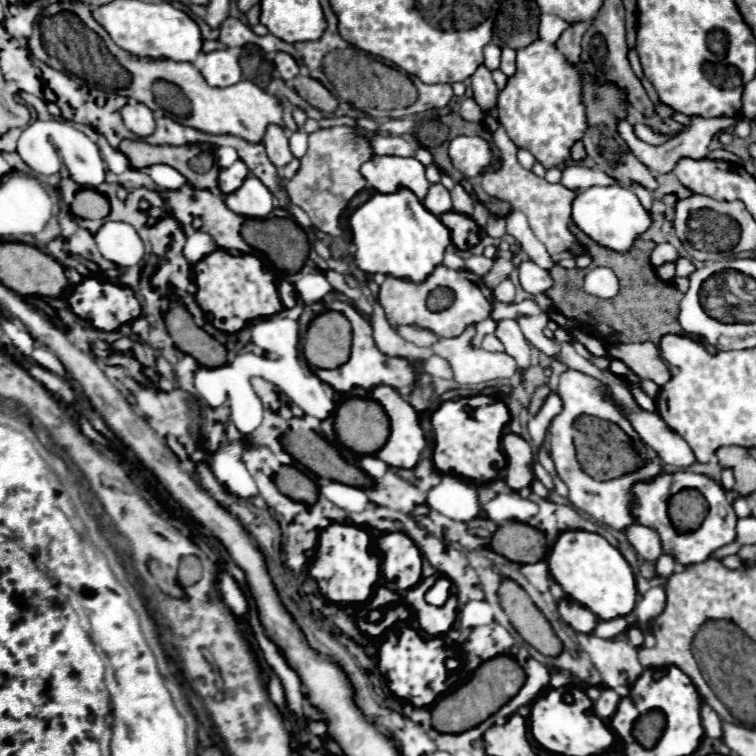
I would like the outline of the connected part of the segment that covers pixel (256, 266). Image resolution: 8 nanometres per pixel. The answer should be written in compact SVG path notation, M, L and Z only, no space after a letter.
M214 250L194 264L194 282L198 286L194 296L198 306L210 318L212 326L222 332L240 332L248 322L282 310L274 274L252 254L234 256L224 250Z

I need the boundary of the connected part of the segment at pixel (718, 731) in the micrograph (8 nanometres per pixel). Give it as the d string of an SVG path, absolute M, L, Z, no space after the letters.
M702 702L702 706L700 706L700 718L702 718L702 728L704 728L706 736L710 736L710 738L722 736L722 722L720 722L718 714L706 702Z

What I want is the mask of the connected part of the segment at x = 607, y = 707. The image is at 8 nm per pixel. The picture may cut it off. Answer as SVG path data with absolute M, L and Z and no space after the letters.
M602 688L602 694L600 694L600 698L594 702L594 714L598 714L598 718L602 718L602 720L608 720L608 718L612 718L612 714L614 714L614 710L618 708L618 700L620 700L620 696L614 692L614 690L610 690L610 688Z

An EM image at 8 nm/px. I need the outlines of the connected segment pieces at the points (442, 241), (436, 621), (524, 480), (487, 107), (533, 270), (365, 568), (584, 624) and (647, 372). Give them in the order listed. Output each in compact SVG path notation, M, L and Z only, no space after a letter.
M410 190L394 194L374 194L350 218L352 242L356 246L356 266L374 276L386 274L408 282L424 282L432 270L442 262L446 246L450 246L450 232L438 216L430 214Z
M436 576L432 578L424 578L418 582L418 586L412 586L406 594L406 602L414 608L416 616L418 616L418 624L420 628L428 634L428 636L444 636L454 620L456 620L456 604L458 604L458 598L456 598L456 592L452 590L450 592L450 598L446 600L444 606L430 606L426 600L424 600L424 594L426 590L436 582Z
M514 432L504 434L500 444L502 444L502 450L504 450L506 460L508 460L506 484L512 490L528 488L534 480L534 472L532 472L534 452L532 452L532 446L522 436L518 436Z
M478 66L478 70L470 76L470 80L472 80L476 104L484 114L488 114L496 106L496 98L498 98L498 88L492 80L492 72L486 66Z
M522 262L518 266L518 278L520 278L520 286L530 292L530 294L540 294L540 292L546 292L554 282L548 274L548 270L540 268L538 264L534 262Z
M332 522L326 530L320 532L316 556L308 566L308 576L316 580L320 596L338 606L362 602L372 592L378 574L380 574L380 558L376 556L370 544L368 532L352 524L336 524L336 522Z
M562 598L558 602L558 610L560 610L560 616L562 620L572 626L576 632L584 632L584 634L590 634L596 626L596 616L582 604L570 600L570 598Z
M652 342L610 344L610 346L604 346L604 352L610 358L622 360L642 380L652 380L658 386L664 386L670 380L670 372L666 368L666 362L662 360L658 346Z

